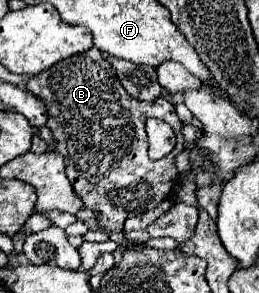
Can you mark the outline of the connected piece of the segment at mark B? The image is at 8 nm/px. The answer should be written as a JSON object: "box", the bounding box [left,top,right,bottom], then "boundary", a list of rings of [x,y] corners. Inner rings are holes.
{"box":[26,46,184,232],"boundary":[[[94,46],[82,54],[64,58],[58,64],[54,64],[52,68],[32,76],[26,90],[46,102],[46,106],[48,106],[48,124],[46,126],[52,130],[52,134],[58,142],[54,150],[58,150],[66,158],[66,174],[74,186],[74,192],[82,198],[84,208],[98,212],[96,222],[100,224],[100,228],[104,228],[106,232],[120,232],[124,228],[126,218],[138,216],[146,210],[152,210],[162,200],[166,200],[170,196],[170,192],[178,180],[174,156],[184,150],[184,136],[182,136],[184,124],[178,120],[174,104],[170,104],[166,98],[158,98],[156,102],[140,102],[140,100],[132,98],[120,84],[108,58]],[[146,118],[160,118],[174,128],[176,146],[170,154],[172,158],[162,158],[156,162],[148,158],[148,148],[146,148],[148,142],[146,142],[146,130],[144,130]]]}

